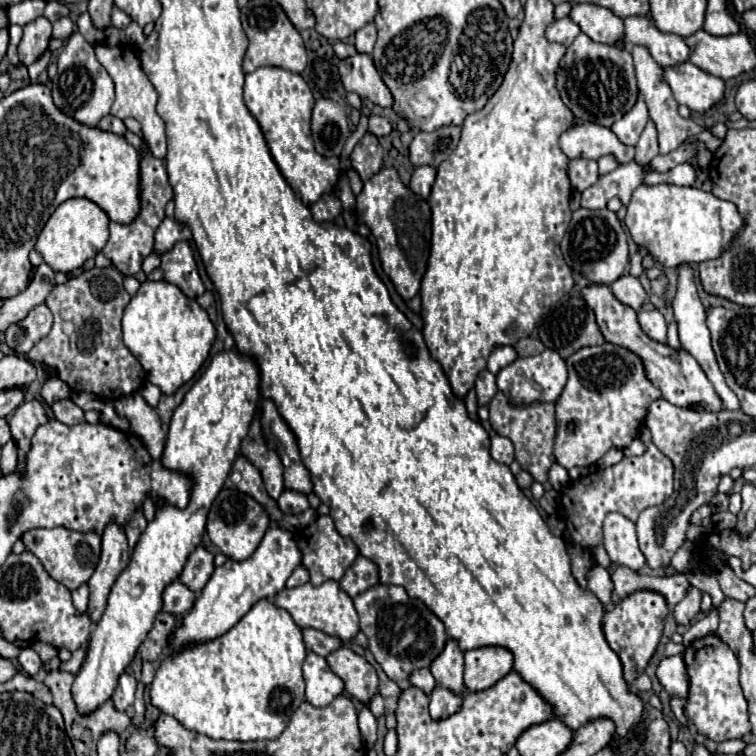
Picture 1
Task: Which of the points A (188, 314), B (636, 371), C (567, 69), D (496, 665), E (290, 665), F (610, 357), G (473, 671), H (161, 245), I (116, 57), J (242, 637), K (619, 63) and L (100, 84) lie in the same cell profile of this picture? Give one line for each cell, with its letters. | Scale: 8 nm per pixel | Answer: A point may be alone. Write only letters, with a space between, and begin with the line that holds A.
A
B F
C K
D G
E J
H
I
L

